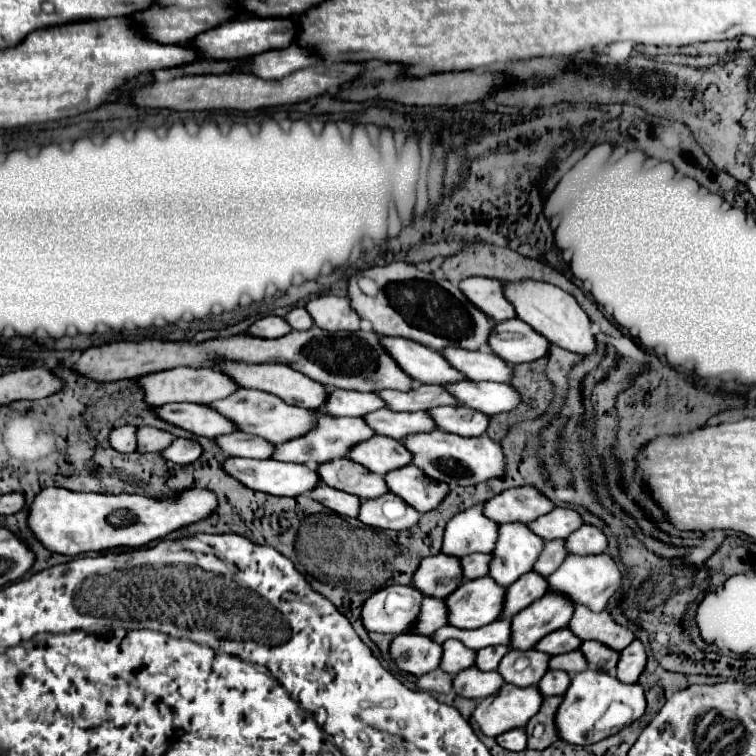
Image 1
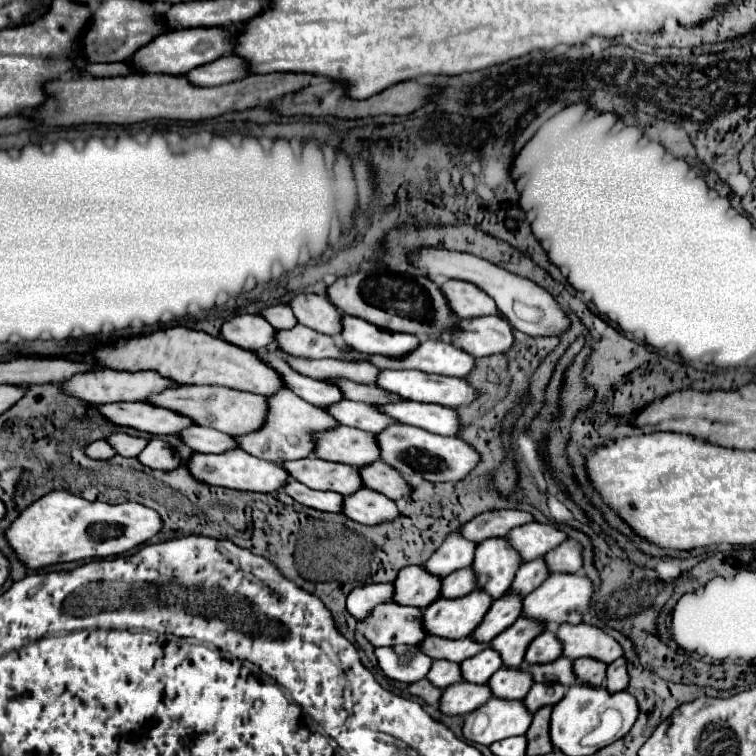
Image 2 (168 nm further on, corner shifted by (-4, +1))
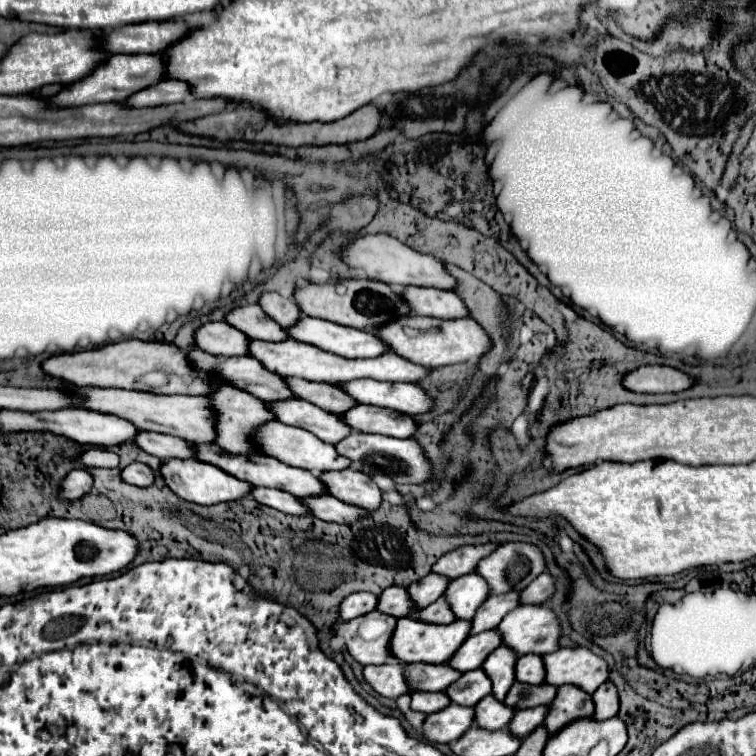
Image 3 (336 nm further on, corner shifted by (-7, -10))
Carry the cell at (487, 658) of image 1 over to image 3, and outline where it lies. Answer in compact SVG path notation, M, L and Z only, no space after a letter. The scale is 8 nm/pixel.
M474 669L464 673L456 683L452 683L446 689L446 695L450 697L452 703L464 705L464 707L474 707L482 697L486 697L492 689L490 679L482 669Z

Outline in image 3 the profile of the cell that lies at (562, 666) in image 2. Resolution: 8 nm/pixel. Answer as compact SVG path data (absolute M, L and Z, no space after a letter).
M516 681L510 687L504 703L506 703L506 707L518 711L518 709L530 709L530 707L538 707L538 705L548 705L554 699L554 695L556 695L556 687L550 687L546 683L528 685L528 683Z

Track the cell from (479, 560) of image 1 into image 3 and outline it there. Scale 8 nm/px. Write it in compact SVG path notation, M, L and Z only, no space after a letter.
M436 599L430 607L418 611L418 621L434 623L434 625L450 625L454 621L454 613L450 611L446 599Z

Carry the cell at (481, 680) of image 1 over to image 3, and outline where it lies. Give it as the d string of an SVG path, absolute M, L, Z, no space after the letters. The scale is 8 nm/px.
M450 705L444 711L428 715L422 725L422 737L428 743L452 743L460 739L474 723L474 709Z

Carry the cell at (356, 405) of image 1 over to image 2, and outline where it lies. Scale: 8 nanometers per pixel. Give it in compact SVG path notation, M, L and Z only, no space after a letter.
M271 350L271 352L263 352L259 356L263 360L267 360L267 364L271 364L283 376L283 382L287 384L287 388L291 388L303 400L307 400L307 402L311 402L319 408L327 408L329 404L337 404L337 402L345 400L343 392L339 392L339 388L335 384L321 382L321 380L311 380L311 378L299 376L299 372L287 368L289 364L277 352Z

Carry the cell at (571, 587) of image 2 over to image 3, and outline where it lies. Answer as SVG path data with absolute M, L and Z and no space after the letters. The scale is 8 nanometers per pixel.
M520 605L514 611L510 611L502 623L496 627L498 633L502 635L502 645L510 647L516 657L534 653L534 655L546 655L558 649L558 639L560 639L560 623L552 609L544 605Z

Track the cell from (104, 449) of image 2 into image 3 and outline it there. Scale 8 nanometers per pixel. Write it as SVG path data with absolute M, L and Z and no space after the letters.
M72 469L58 485L58 499L60 501L74 501L80 499L86 491L90 491L92 477L86 473L86 469Z

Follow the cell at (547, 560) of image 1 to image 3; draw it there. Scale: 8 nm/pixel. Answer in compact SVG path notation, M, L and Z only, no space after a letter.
M508 591L504 595L486 599L486 603L482 603L482 607L478 607L474 617L470 619L470 625L472 625L470 635L478 635L484 631L496 629L498 623L502 621L502 617L508 611L512 611L514 607L518 607L518 593L516 591Z

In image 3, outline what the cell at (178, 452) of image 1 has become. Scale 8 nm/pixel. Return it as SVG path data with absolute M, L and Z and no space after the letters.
M130 463L128 467L124 467L120 471L120 475L122 475L122 479L126 483L132 483L136 487L146 487L146 485L150 485L154 481L152 469L148 465L144 465L144 463Z

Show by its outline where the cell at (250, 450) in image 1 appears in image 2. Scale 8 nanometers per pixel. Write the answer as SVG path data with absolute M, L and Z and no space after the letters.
M193 426L187 432L183 430L179 434L195 452L223 452L231 448L239 448L239 444L233 440L233 436L215 432L213 428L203 428L203 426Z

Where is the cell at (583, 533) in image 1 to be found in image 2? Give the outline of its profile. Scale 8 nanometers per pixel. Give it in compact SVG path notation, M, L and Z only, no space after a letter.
M565 540L545 556L551 572L583 572L583 546L577 540Z

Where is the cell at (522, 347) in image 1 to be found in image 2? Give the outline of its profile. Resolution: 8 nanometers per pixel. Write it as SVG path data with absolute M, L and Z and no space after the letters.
M481 316L473 318L471 322L459 320L457 328L445 336L445 340L477 358L505 354L515 344L513 328L507 324L507 320L503 320L503 316Z

